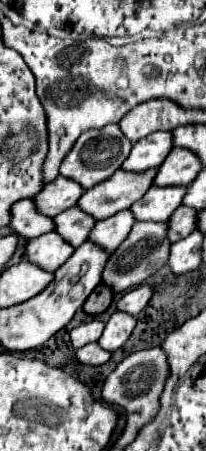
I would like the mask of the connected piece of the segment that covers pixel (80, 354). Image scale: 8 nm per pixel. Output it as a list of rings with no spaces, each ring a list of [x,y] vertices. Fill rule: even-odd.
[[[88,343],[88,347],[76,351],[76,357],[84,365],[104,365],[110,359],[110,351],[104,351],[98,343]]]

